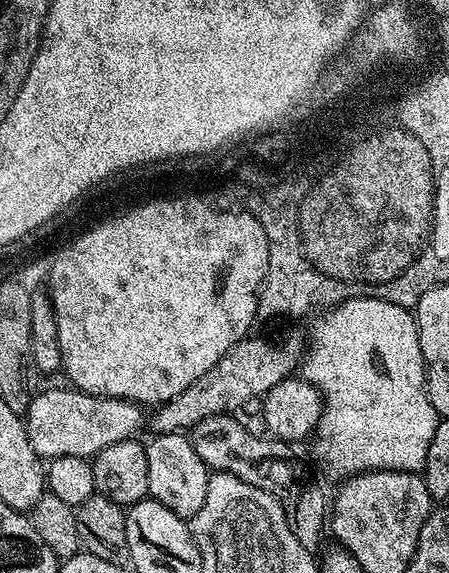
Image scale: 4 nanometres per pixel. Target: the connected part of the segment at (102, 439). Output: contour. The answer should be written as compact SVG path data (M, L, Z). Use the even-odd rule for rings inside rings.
M71 386L46 388L37 391L23 417L32 449L45 461L63 456L91 458L97 452L106 450L106 446L114 446L114 442L133 439L143 424L145 427L145 409L133 400L119 400L113 396L92 396Z

